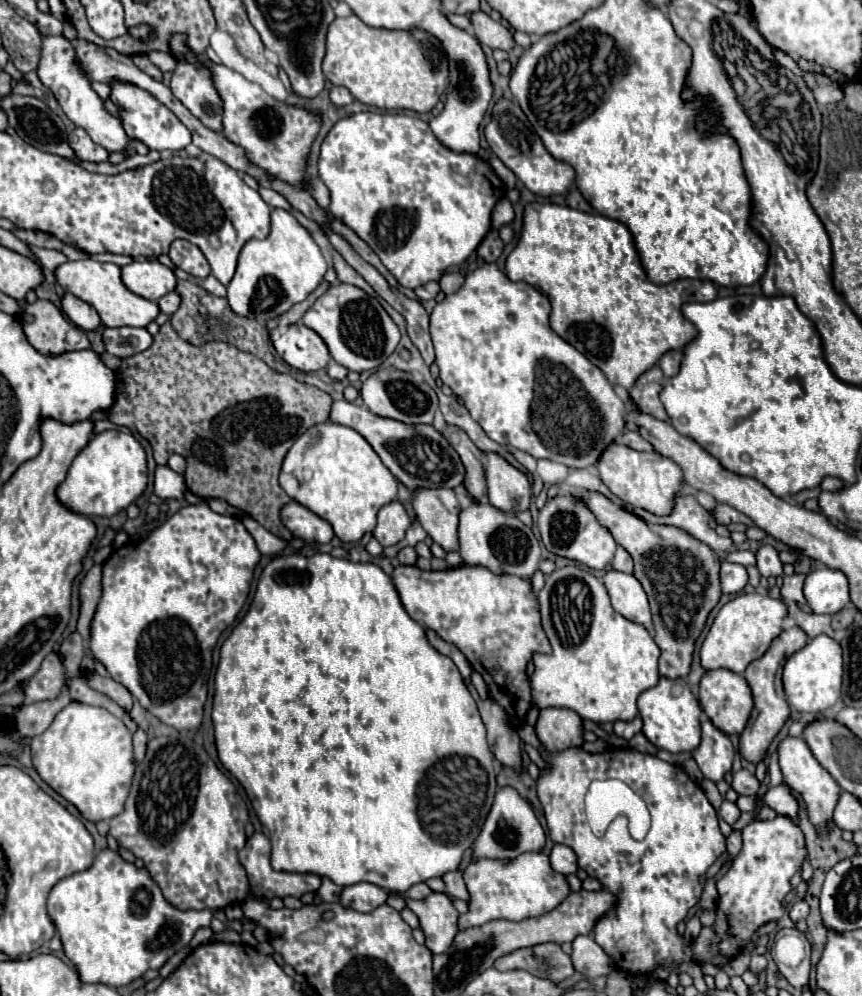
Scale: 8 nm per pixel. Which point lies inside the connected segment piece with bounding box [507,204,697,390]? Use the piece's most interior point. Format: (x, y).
(603, 304)

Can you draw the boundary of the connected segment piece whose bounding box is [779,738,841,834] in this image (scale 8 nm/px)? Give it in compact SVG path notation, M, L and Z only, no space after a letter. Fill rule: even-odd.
M785 738L779 744L779 766L781 766L781 772L783 772L783 782L803 798L803 802L807 806L809 822L817 828L819 834L829 834L829 826L833 822L833 808L837 806L837 796L841 796L839 784L815 760L813 752L807 748L803 738Z

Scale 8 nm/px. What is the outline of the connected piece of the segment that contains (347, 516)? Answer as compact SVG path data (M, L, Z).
M331 420L311 426L303 436L297 438L297 442L289 448L283 460L279 484L295 502L327 520L333 526L335 536L343 542L357 542L367 532L373 532L379 508L397 500L397 480L391 470L381 462L371 444L353 428L335 424Z

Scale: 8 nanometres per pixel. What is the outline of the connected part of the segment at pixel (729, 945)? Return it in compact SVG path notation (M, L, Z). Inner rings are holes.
M779 814L773 820L755 820L755 822L747 824L743 828L743 848L741 848L739 856L733 860L731 868L717 880L719 904L717 904L717 922L713 926L715 936L703 936L703 930L701 930L699 938L693 942L695 960L713 962L713 964L723 966L727 960L731 960L739 952L739 948L743 948L745 942L749 942L751 934L759 926L783 916L783 912L785 912L783 898L791 890L791 878L797 872L801 872L803 862L807 860L807 854L809 852L805 846L805 836L793 818Z

